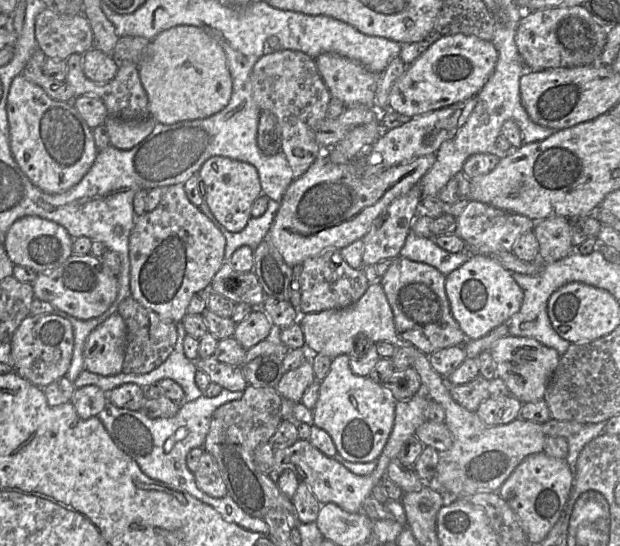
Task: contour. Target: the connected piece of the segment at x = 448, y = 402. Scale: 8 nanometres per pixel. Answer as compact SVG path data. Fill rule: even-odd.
M415 346L413 369L417 372L422 393L435 401L445 411L445 424L453 436L452 447L439 453L435 486L444 495L469 495L477 492L497 492L514 469L528 456L544 452L546 435L542 424L520 417L494 427L485 426L476 412L460 406L450 395L445 377L430 365L428 356Z

